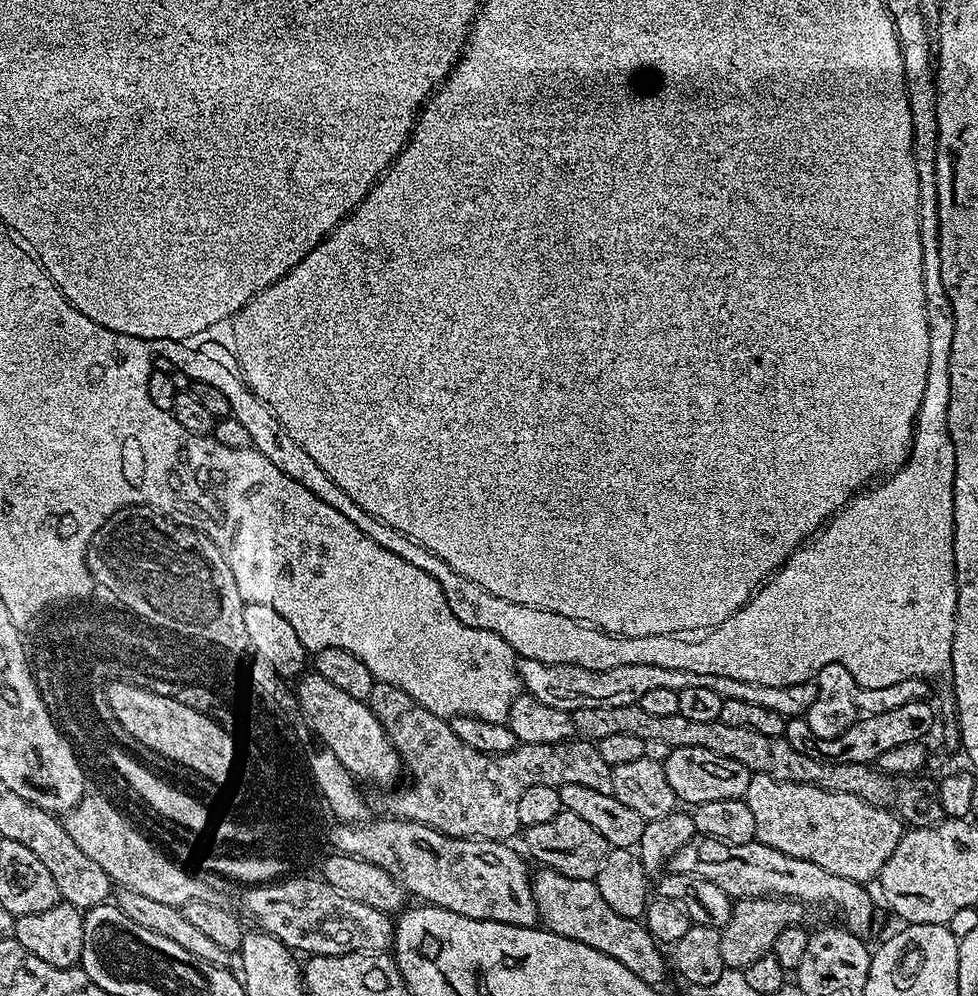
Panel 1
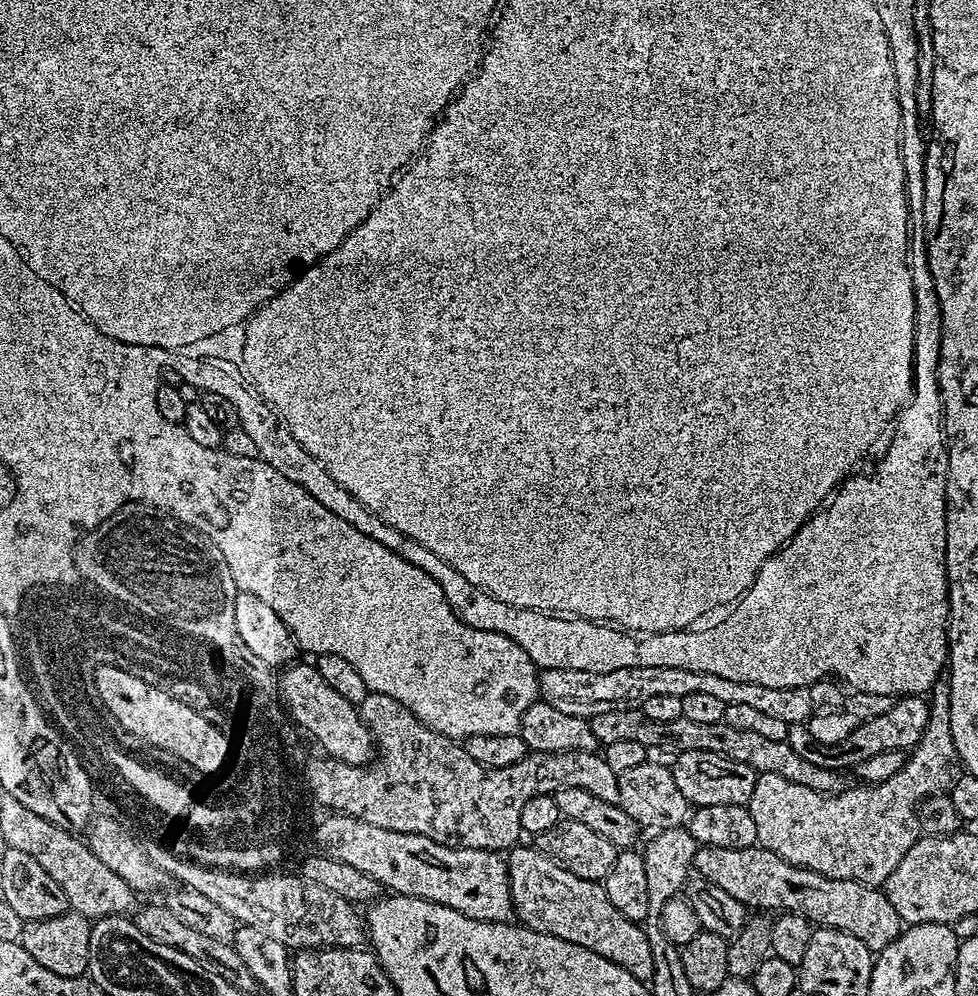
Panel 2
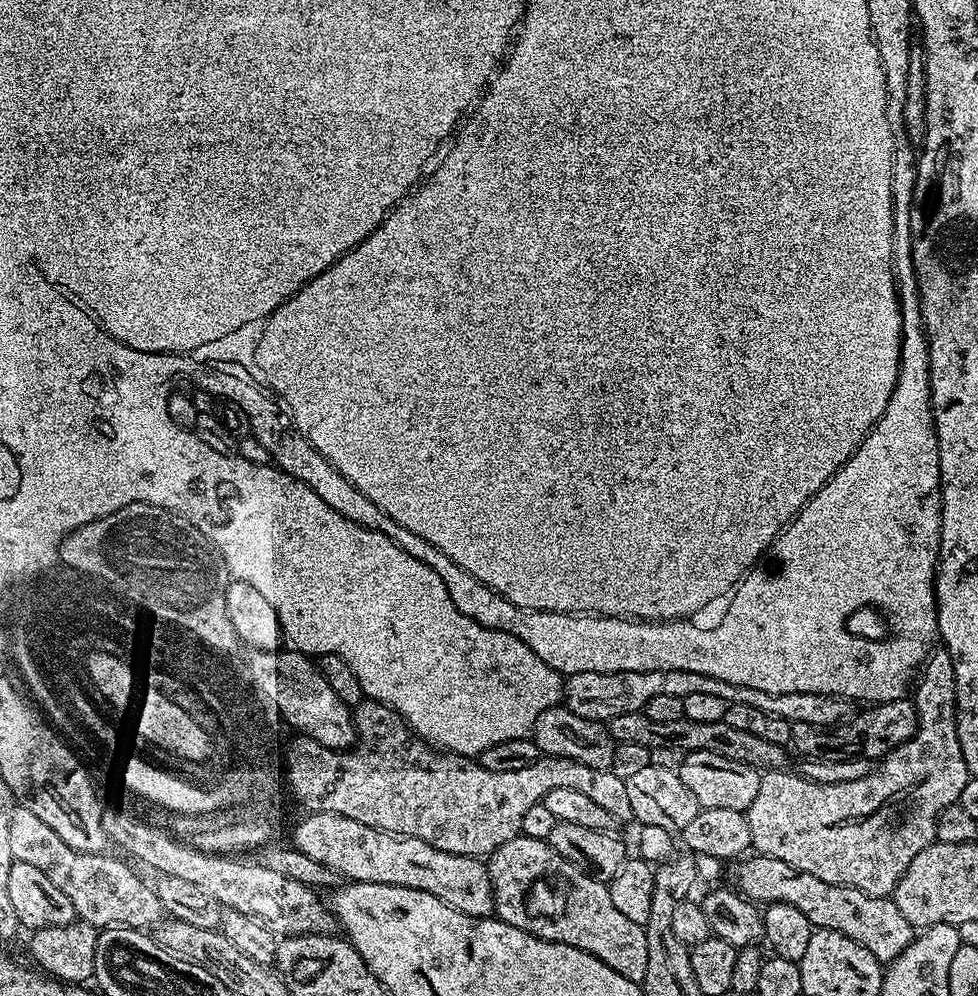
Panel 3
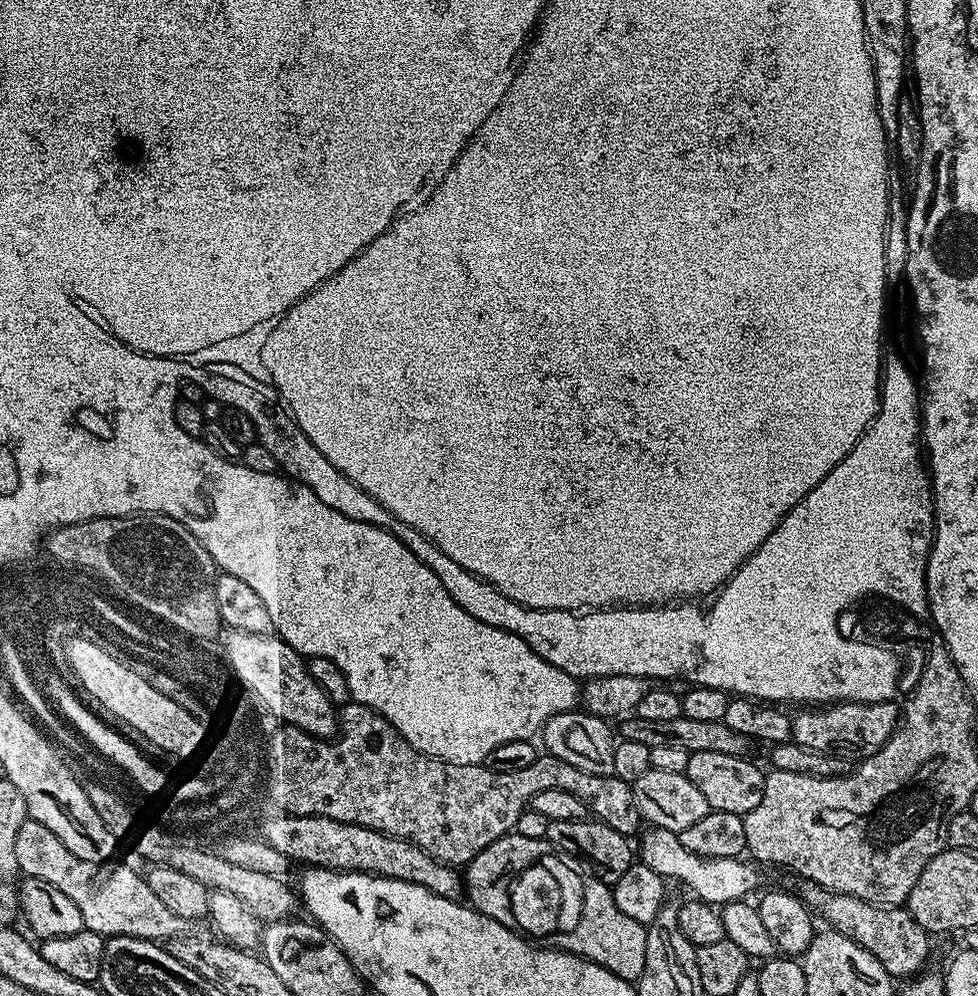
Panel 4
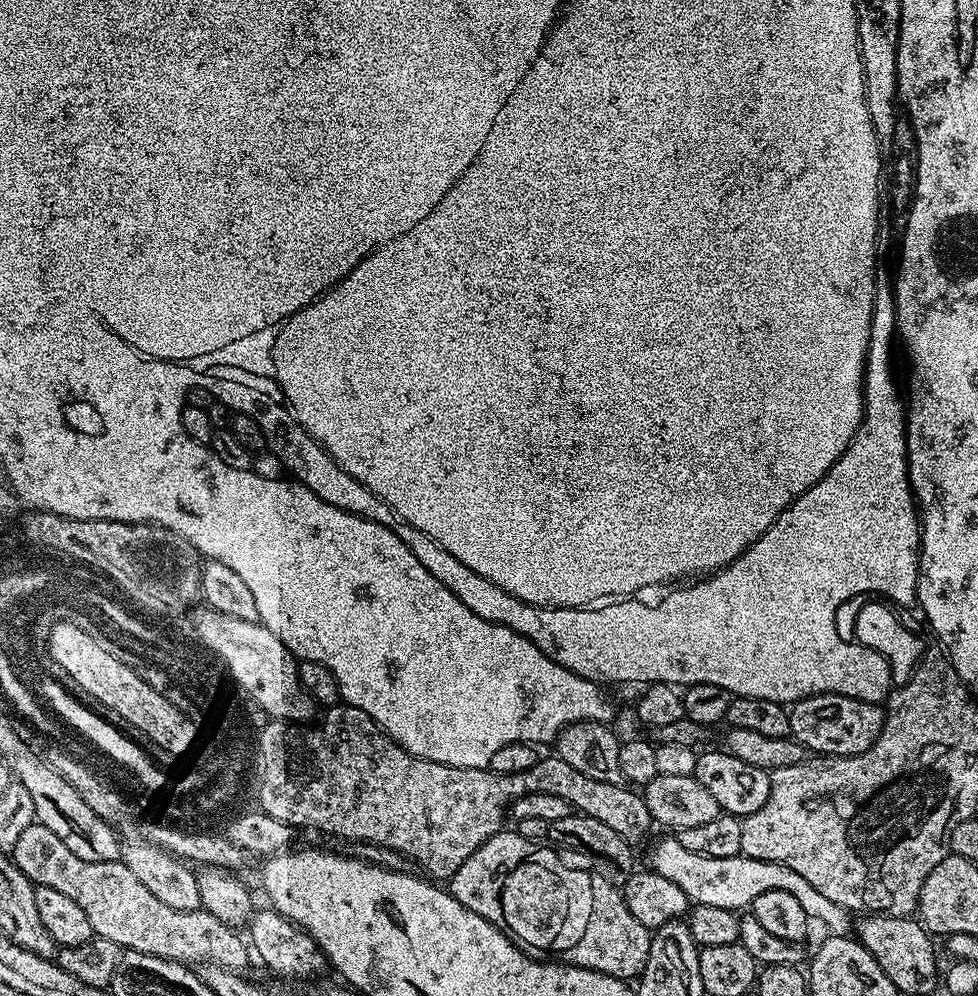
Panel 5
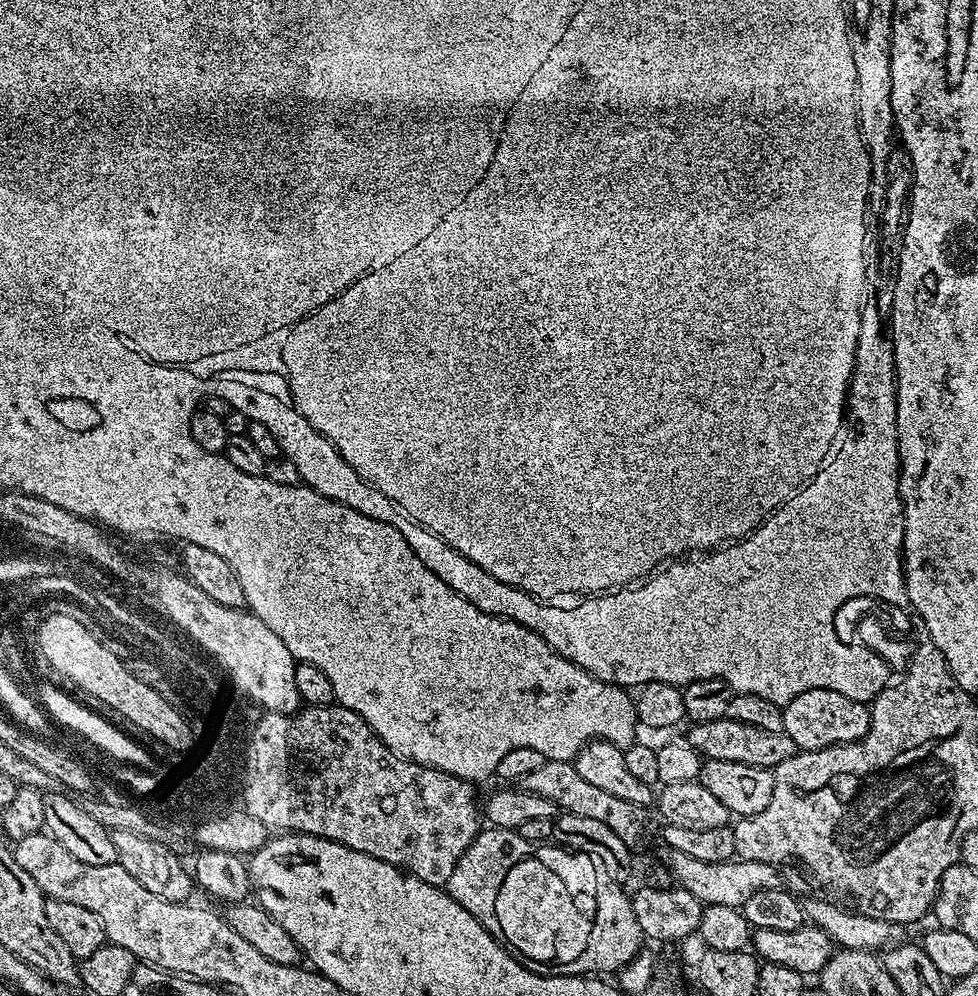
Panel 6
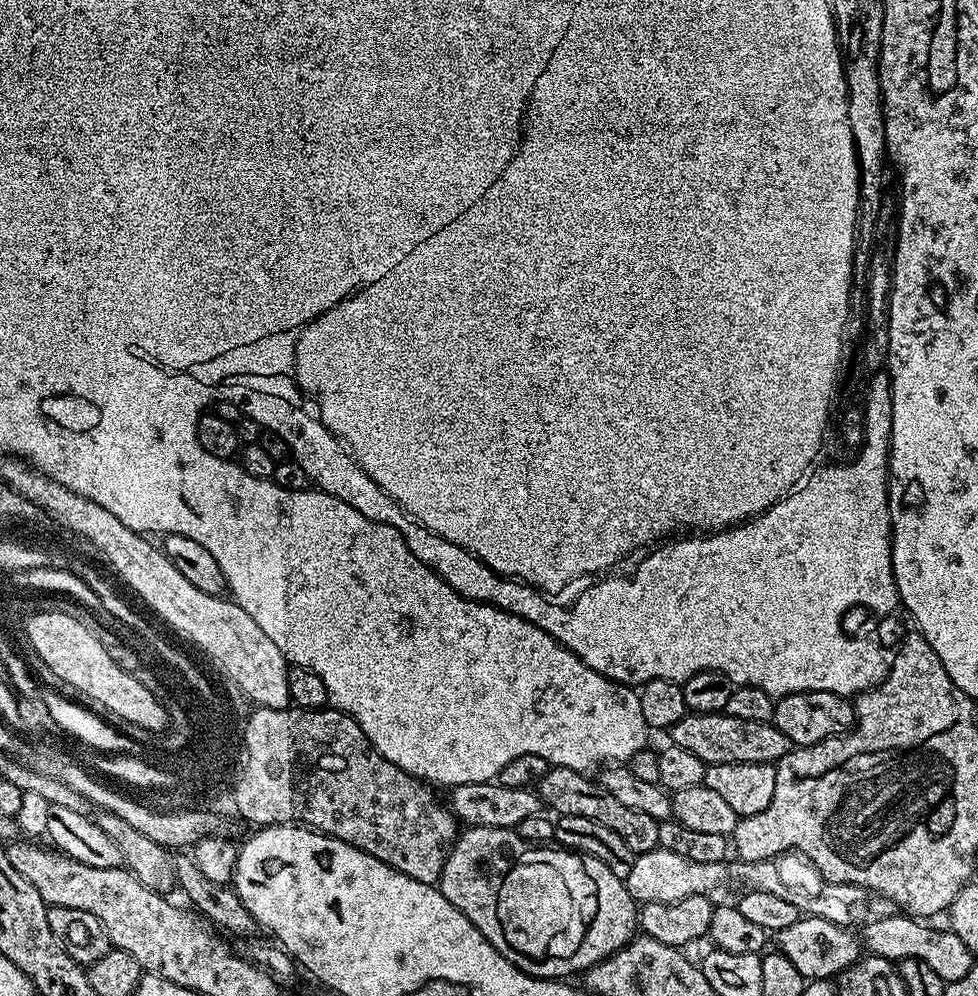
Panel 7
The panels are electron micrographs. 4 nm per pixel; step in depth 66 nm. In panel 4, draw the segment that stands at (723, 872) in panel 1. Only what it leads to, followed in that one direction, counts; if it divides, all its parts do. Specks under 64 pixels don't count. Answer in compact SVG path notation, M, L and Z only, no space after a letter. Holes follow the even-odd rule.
M801 883L798 895L817 917L829 920L831 927L846 938L858 942L893 978L912 978L918 970L925 967L928 960L929 933L903 907L871 904L862 898L854 898L850 894L838 894L826 890L817 884Z

